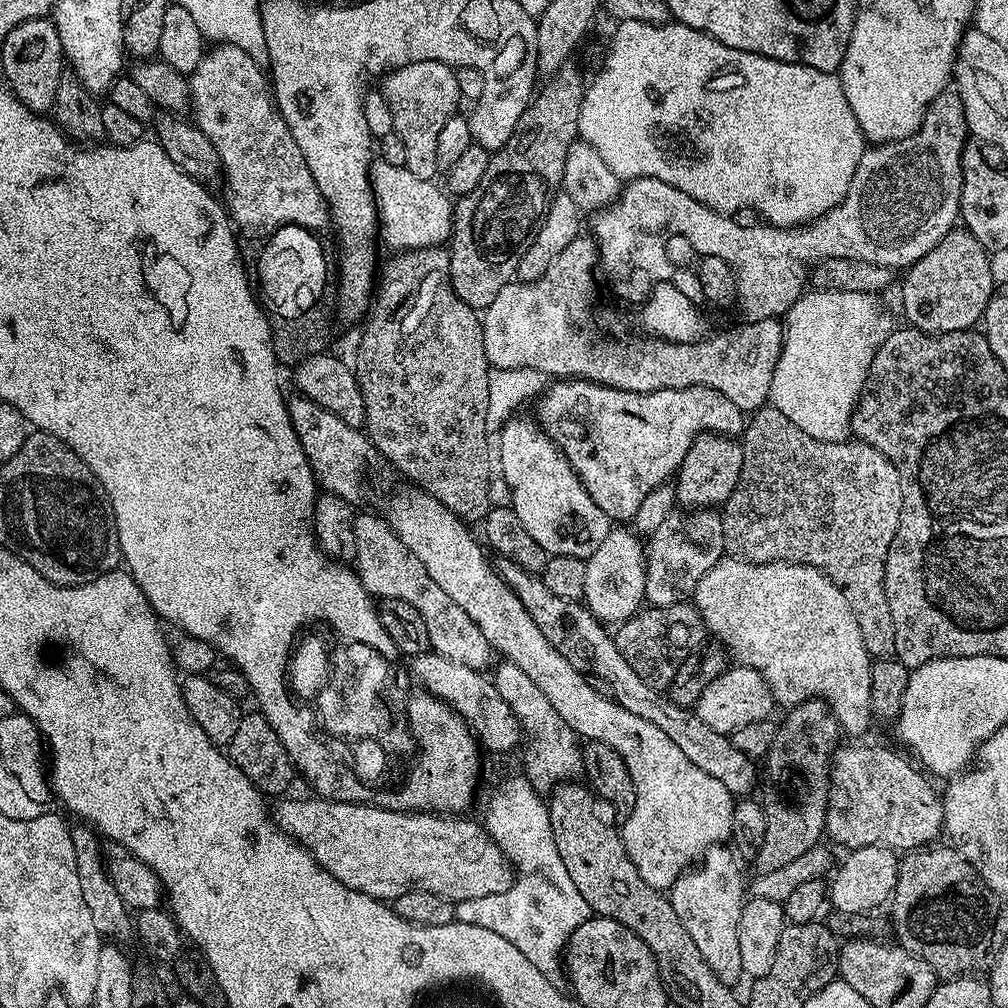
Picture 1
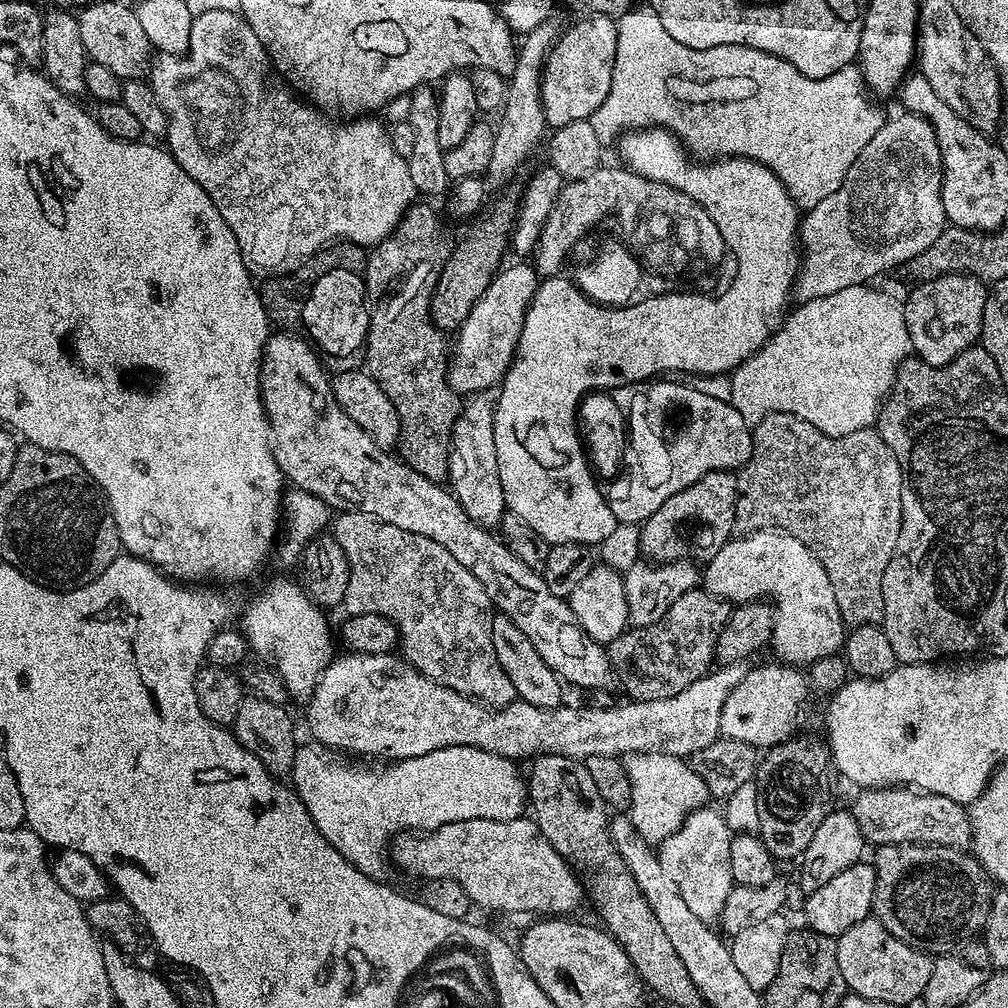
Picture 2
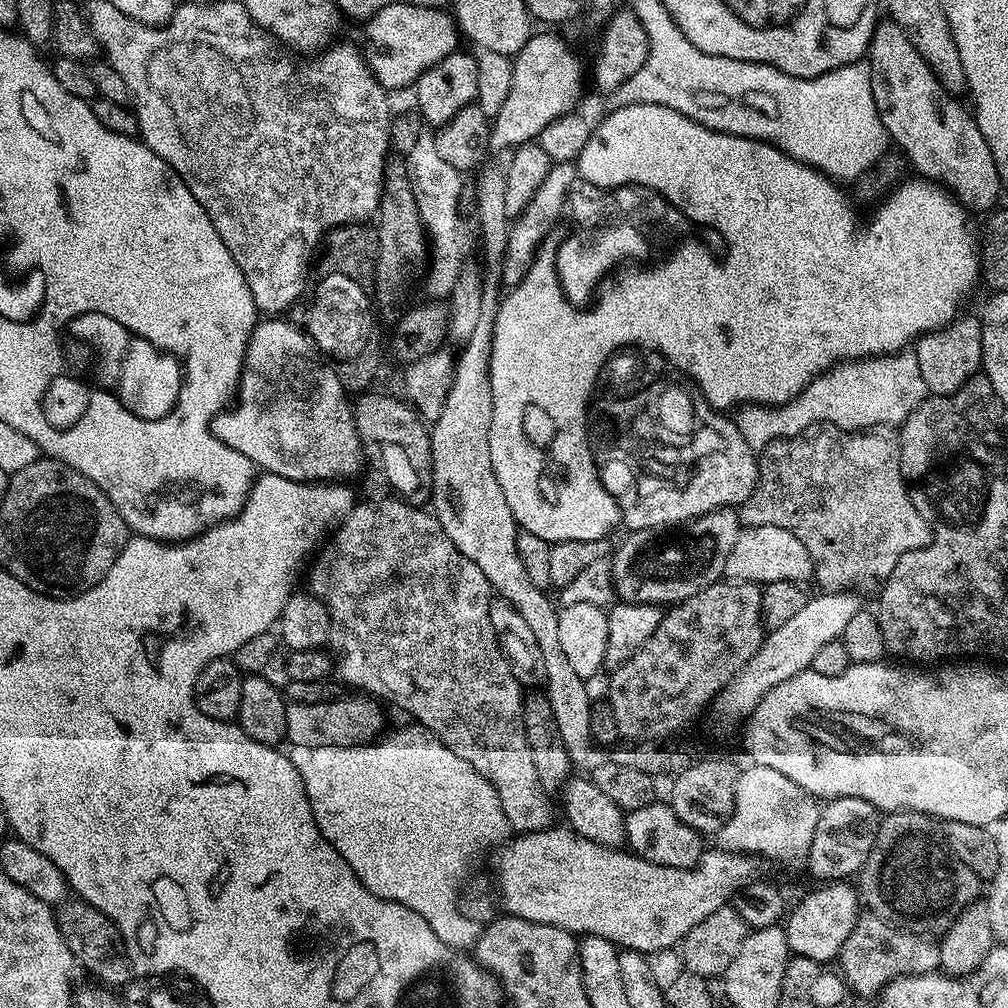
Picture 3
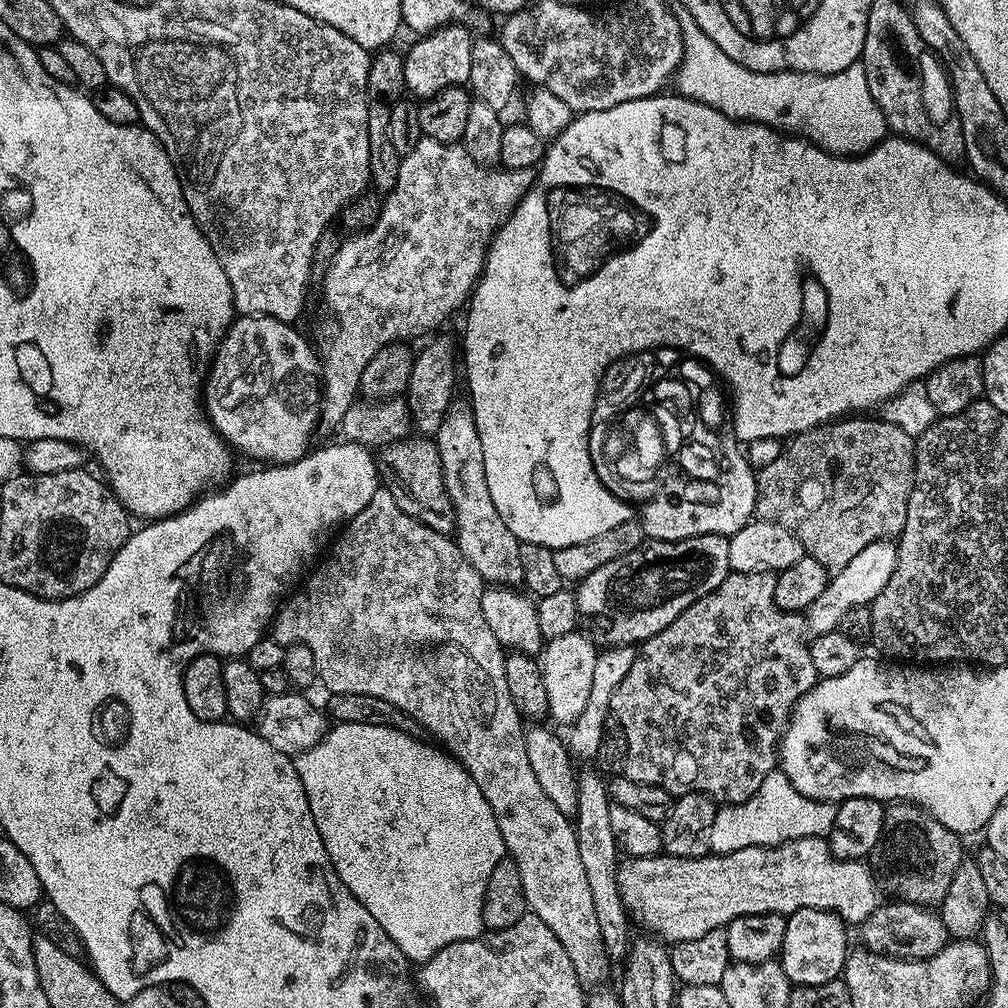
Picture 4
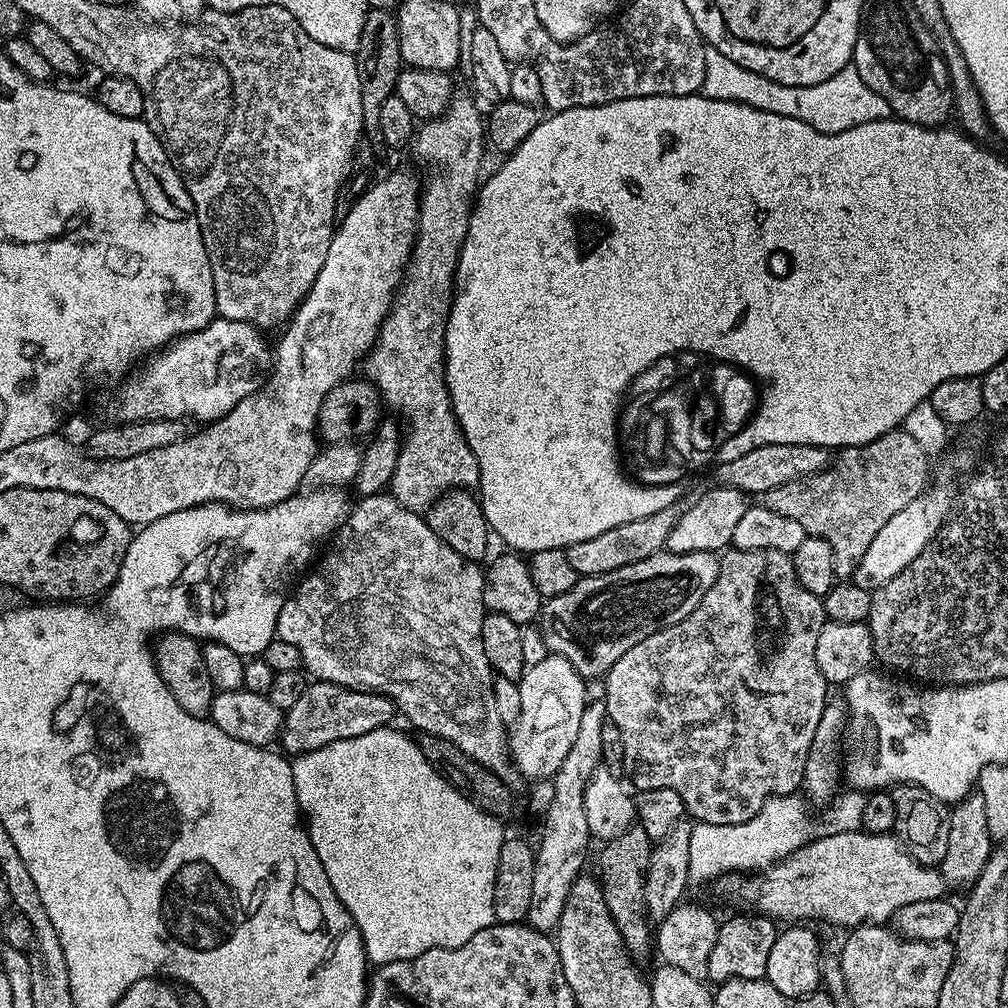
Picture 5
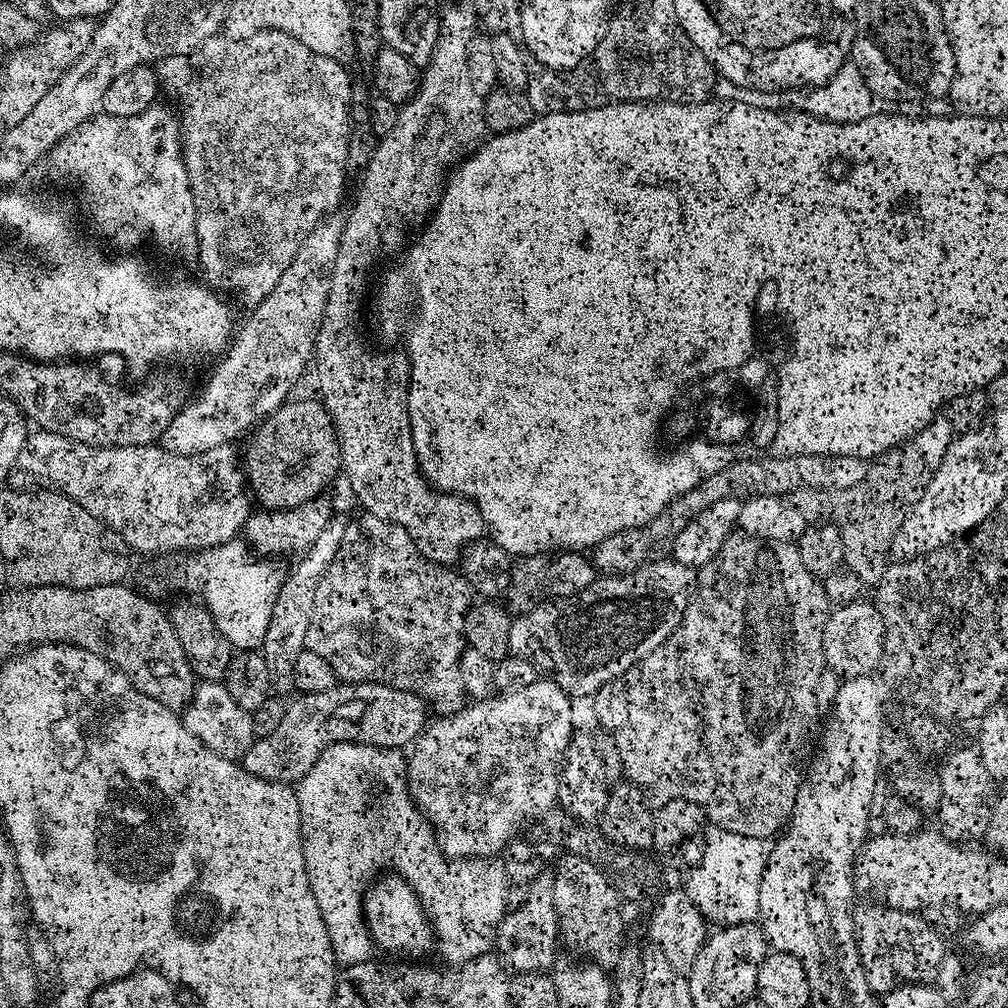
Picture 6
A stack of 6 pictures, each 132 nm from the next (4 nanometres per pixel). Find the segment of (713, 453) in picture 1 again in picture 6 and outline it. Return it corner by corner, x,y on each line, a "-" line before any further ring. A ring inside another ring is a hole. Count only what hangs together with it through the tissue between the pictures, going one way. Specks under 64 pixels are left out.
671,558
647,564
625,576
597,578
591,586
578,594
548,598
534,610
519,613
510,626
509,653
531,660
569,698
595,697
596,691
606,686
606,682
630,670
630,666
646,658
650,650
662,646
662,642
670,638
672,631
682,622
686,606
692,601
695,582
696,572

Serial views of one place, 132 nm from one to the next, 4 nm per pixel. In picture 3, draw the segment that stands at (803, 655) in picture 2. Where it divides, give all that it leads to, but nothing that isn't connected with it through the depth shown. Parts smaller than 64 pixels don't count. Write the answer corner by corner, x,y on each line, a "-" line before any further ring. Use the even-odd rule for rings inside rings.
754,526
744,528
738,542
734,542
730,558
726,558
724,576
732,582
751,580
763,586
772,580
808,582
813,579
814,569
810,554
806,554
806,546
802,546
802,542
798,542
790,530
782,530
782,526

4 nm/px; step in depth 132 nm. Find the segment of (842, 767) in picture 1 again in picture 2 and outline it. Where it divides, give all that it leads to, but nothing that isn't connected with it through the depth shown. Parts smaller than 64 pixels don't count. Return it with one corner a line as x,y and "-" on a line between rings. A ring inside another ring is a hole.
907,786
865,788
855,794
856,801
850,805
850,811
869,845
946,844
961,850
971,845
972,827
968,809
950,798

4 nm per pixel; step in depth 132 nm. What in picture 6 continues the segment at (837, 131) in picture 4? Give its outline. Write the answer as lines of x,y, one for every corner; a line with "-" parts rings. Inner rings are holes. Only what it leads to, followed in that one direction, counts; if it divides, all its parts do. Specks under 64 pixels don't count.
854,62
843,64
825,84
818,84
810,88
786,88
783,92
767,92
766,90
750,90
746,86
734,86
734,82
720,78
716,81
715,99
726,102
746,102
746,106
755,108
774,108
777,110
791,110
805,112
814,118
829,120
835,124
849,124
862,122
862,118
876,116
880,112
889,112
891,116
923,116
926,108
918,100
887,100
876,96
866,86
866,78
858,70

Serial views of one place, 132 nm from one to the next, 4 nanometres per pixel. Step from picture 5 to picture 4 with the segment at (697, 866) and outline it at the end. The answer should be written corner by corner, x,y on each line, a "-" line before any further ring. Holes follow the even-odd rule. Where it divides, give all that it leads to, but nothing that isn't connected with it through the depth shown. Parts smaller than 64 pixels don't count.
777,770
766,776
762,785
746,802
723,805
717,809
710,828
710,844
712,852
720,855
758,843
768,847
806,836
827,837
829,830
833,828
835,817
835,803
801,794
784,772

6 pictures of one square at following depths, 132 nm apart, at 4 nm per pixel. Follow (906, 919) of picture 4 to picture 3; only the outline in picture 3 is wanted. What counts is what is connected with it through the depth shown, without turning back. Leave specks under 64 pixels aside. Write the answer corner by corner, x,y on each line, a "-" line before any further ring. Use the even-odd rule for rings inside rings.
862,914
850,930
850,938
842,946
838,957
838,971
845,985
860,996
879,997
881,990
899,976
921,976
940,967
940,945
935,939
906,932
889,924
881,916

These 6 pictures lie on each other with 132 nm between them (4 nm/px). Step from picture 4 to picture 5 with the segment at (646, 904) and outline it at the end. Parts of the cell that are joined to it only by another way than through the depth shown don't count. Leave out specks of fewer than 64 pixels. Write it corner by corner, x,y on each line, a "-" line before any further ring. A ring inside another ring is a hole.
863,830
818,837
794,850
784,860
775,861
759,874
732,874
724,882
725,894
734,903
741,904
744,907
741,909
751,910
776,922
825,920
828,924
841,924
844,930
858,928
862,924
884,924
909,902
941,898
946,891
944,877
939,871
920,864
895,835
879,836

